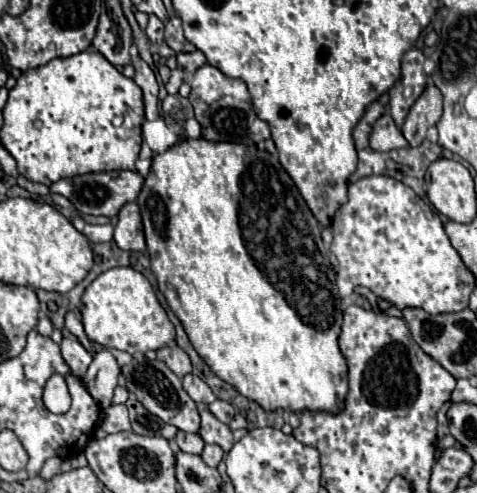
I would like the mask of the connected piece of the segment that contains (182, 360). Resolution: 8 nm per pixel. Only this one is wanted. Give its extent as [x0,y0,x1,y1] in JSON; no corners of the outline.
[158,343,192,377]

